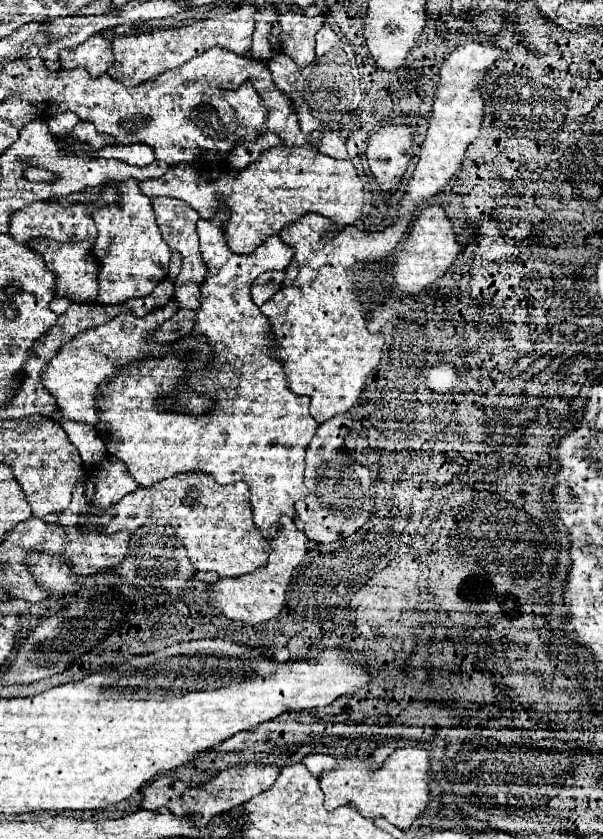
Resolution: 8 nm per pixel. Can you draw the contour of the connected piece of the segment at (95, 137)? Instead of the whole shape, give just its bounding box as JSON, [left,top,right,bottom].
[71,122,115,148]

